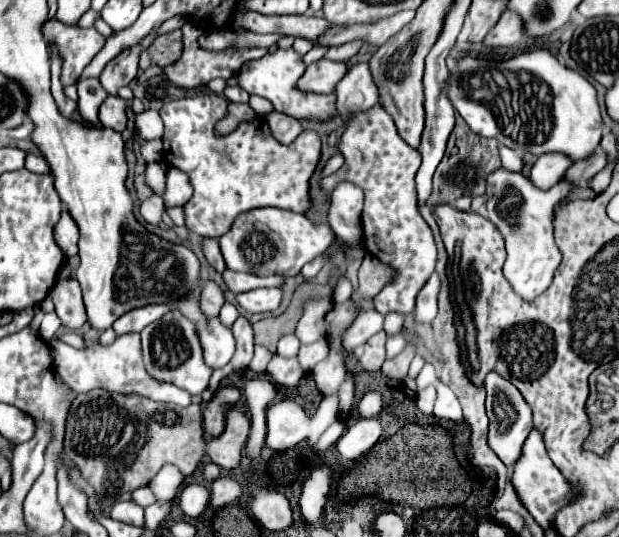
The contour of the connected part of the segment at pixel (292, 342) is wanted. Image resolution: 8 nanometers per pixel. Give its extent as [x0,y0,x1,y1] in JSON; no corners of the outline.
[278,335,300,357]

